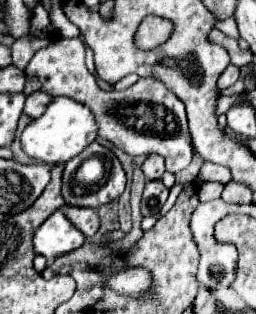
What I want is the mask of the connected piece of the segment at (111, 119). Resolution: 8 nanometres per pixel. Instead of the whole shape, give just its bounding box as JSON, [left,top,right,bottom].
[25,34,195,174]

